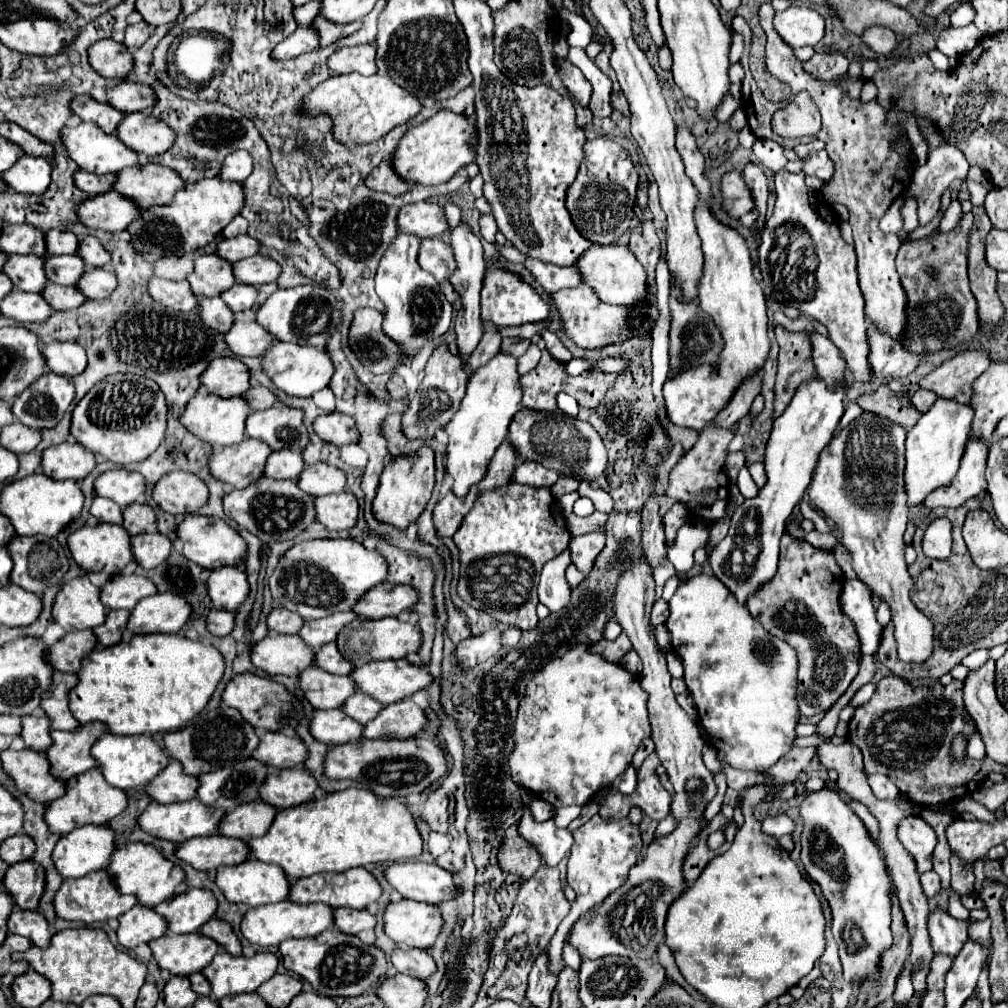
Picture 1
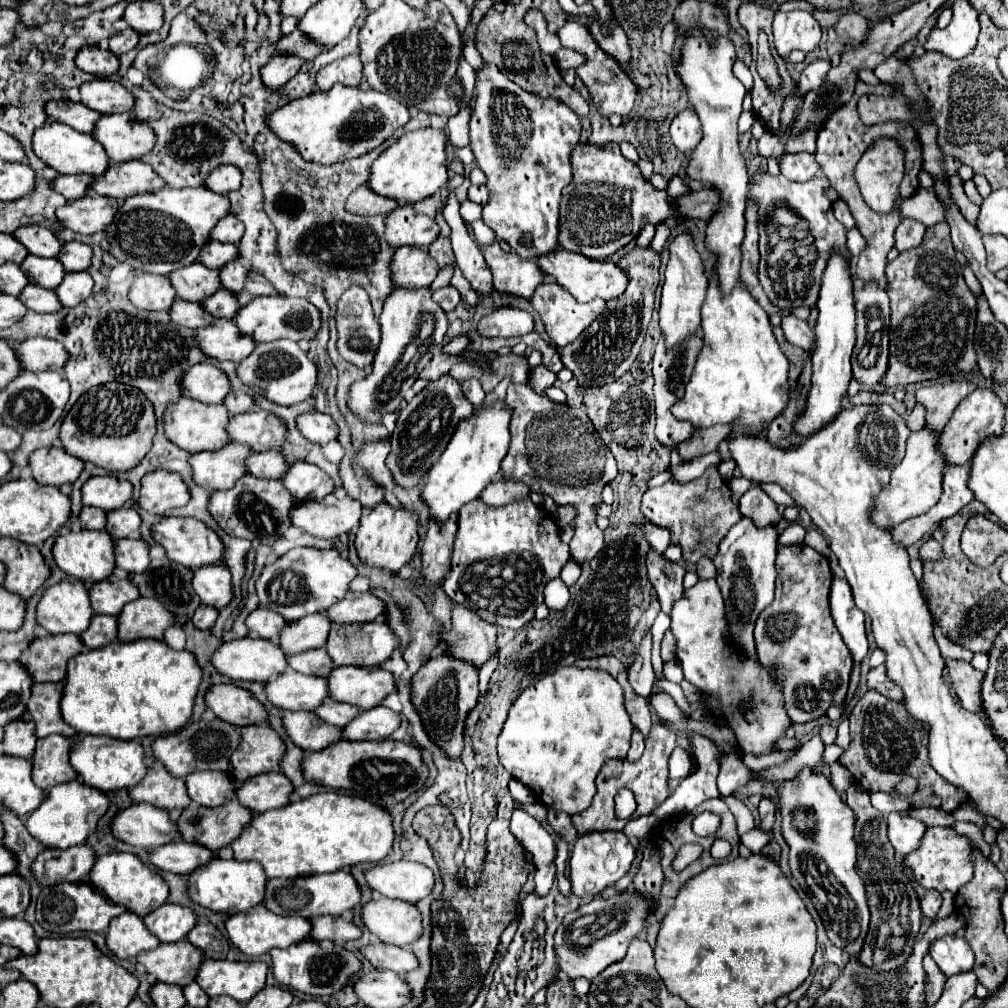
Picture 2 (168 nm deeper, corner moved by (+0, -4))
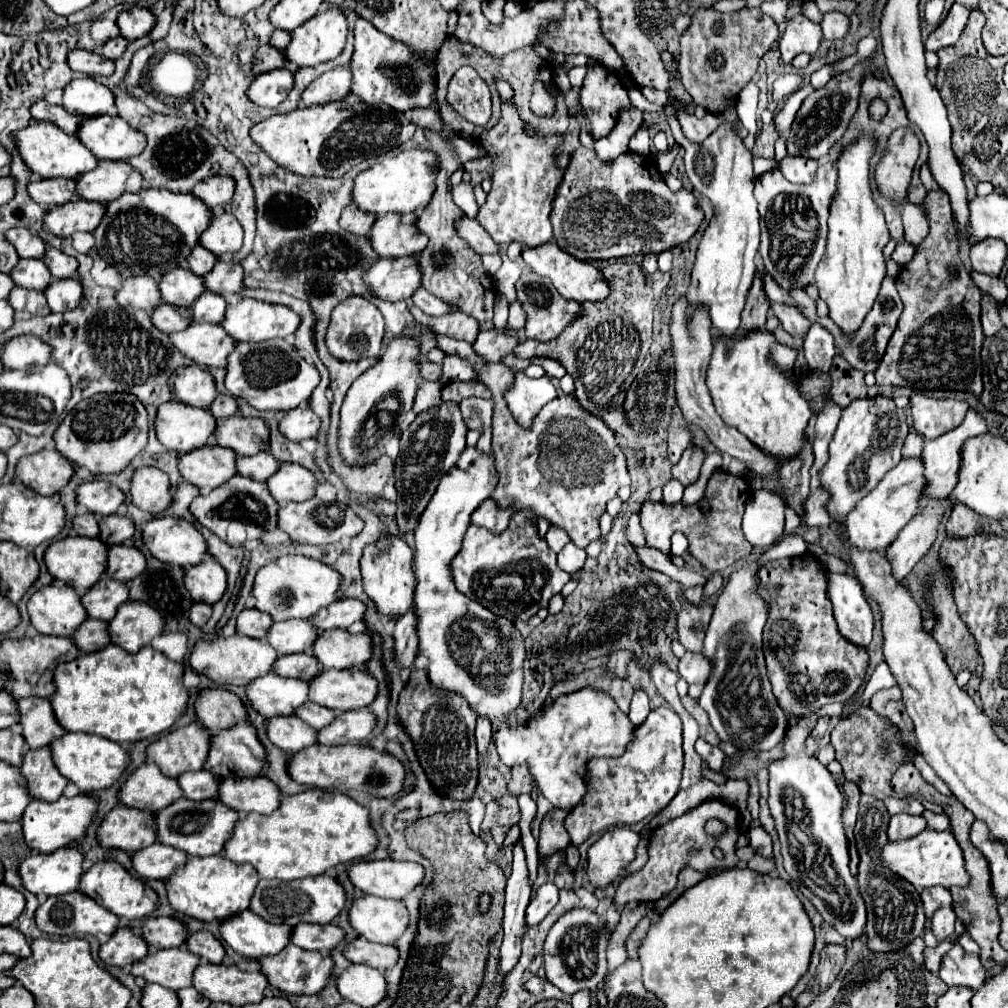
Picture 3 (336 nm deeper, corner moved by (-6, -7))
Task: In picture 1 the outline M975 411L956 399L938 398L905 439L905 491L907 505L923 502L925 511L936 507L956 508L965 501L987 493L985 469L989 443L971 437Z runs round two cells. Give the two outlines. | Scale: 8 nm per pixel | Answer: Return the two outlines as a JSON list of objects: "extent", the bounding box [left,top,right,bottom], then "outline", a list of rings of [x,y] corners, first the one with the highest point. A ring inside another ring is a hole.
[{"extent":[905,398,975,505],"outline":[[[938,398],[918,423],[907,431],[905,439],[905,491],[907,505],[924,502],[936,488],[948,486],[958,472],[966,442],[971,437],[975,411],[971,405],[956,402],[956,399]]]},{"extent":[924,438,989,511],"outline":[[[968,438],[960,467],[948,486],[936,488],[924,499],[925,511],[936,507],[956,508],[965,501],[987,493],[985,469],[989,443],[981,438]]]}]

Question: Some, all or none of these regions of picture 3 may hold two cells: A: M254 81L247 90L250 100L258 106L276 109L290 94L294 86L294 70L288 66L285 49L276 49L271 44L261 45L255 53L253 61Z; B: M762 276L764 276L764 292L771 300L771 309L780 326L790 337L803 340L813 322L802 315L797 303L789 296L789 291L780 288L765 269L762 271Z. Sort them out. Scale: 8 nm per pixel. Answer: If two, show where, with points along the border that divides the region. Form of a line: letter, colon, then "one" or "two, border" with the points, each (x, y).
A: two, border (287, 66), (269, 69), (255, 75)
B: two, border (771, 303), (783, 302), (792, 304), (798, 309)

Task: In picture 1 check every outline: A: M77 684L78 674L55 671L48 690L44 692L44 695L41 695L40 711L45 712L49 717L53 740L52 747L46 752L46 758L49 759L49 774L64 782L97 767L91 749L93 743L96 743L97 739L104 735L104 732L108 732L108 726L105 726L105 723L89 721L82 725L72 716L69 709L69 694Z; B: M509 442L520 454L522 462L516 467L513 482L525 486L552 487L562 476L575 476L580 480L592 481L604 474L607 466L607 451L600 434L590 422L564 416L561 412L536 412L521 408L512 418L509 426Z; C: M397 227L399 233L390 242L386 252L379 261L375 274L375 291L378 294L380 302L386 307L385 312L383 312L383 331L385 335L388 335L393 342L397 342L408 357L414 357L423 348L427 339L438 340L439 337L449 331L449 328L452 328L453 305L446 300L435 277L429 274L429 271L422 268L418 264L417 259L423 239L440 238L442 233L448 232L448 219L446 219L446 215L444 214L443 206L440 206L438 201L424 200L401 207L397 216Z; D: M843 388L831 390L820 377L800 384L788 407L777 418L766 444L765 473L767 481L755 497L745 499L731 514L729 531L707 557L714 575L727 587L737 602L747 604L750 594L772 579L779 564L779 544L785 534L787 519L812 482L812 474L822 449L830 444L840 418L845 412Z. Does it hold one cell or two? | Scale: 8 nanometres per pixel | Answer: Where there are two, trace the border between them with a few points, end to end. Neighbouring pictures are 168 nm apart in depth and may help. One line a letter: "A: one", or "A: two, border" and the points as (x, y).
A: two, border (80, 724), (72, 730), (51, 730)
B: two, border (522, 461), (539, 462), (543, 466), (557, 470), (563, 475)
C: two, border (399, 232), (416, 234), (422, 240)
D: one

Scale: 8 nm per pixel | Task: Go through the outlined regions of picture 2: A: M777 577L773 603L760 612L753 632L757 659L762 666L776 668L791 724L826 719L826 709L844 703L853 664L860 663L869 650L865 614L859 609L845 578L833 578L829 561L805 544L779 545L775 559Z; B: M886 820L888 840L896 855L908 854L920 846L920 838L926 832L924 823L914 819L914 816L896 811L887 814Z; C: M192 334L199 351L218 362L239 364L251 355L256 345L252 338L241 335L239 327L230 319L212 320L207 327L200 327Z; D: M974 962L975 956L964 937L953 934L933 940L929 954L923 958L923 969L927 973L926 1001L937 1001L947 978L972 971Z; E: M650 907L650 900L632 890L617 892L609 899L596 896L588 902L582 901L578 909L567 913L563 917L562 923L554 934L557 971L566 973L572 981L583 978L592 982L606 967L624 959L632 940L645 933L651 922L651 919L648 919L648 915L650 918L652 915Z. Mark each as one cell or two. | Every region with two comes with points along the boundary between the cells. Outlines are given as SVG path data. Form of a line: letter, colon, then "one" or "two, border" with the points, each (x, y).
A: two, border (833, 578), (828, 595), (831, 618), (854, 662)
B: one
C: one
D: two, border (929, 953), (936, 966), (947, 977)
E: one

